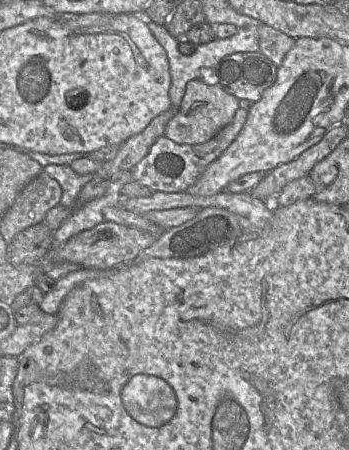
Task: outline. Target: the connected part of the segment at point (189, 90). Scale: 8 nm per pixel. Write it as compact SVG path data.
M200 79L190 80L175 116L167 123L164 136L178 144L202 144L211 140L230 124L240 108L239 99L227 93L220 84L207 85Z

